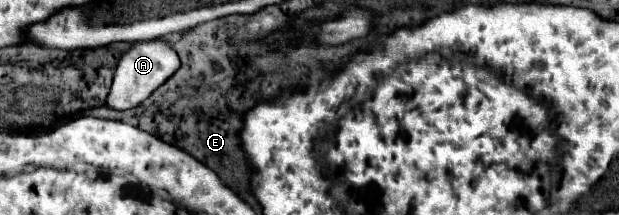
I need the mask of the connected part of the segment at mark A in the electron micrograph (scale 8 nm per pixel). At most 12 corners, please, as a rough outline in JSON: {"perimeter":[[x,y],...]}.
{"perimeter":[[162,39],[134,43],[114,71],[106,105],[138,107],[180,67]]}

